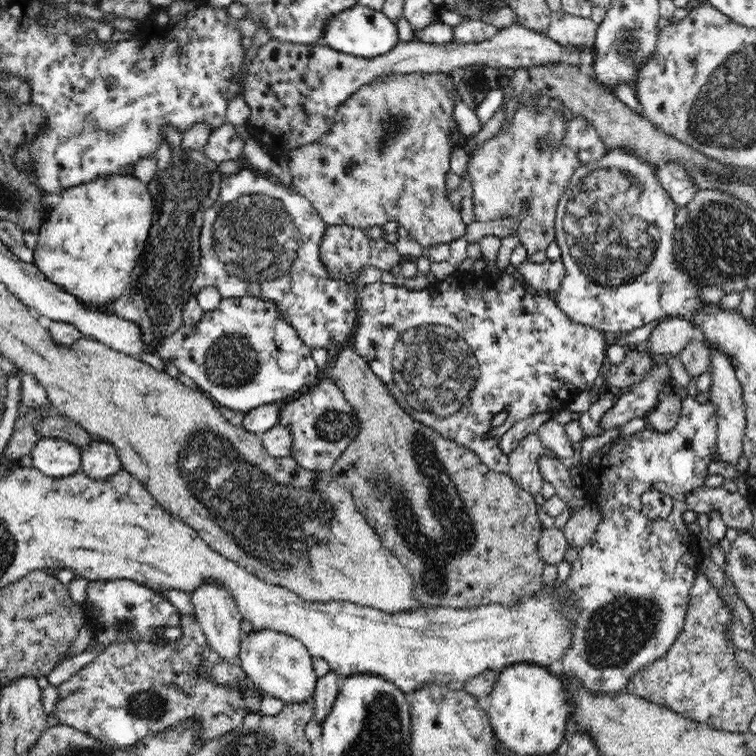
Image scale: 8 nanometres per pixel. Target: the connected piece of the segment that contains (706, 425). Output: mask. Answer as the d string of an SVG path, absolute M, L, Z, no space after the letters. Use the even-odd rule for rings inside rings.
M688 396L681 402L681 415L674 428L668 430L668 432L658 432L654 430L641 430L636 434L621 435L620 438L616 437L616 456L614 456L614 442L609 442L600 450L596 451L592 462L588 464L588 492L586 495L592 496L596 500L596 494L602 492L600 496L600 513L602 513L602 520L594 532L592 540L581 547L578 553L578 558L571 562L571 573L569 577L563 583L557 583L555 590L549 590L548 594L555 594L559 602L562 603L562 611L566 611L566 619L570 619L570 646L566 650L562 659L563 670L566 673L566 677L574 677L574 680L582 680L582 687L586 690L590 690L590 693L600 694L616 694L622 693L626 690L628 682L636 674L640 673L643 668L646 668L649 664L656 662L659 658L662 658L673 646L674 641L680 634L680 631L684 628L686 611L689 606L689 594L694 586L694 580L696 580L696 568L698 568L698 560L702 556L698 542L690 542L690 530L682 514L687 510L687 504L689 492L697 490L698 487L704 486L705 478L708 476L708 464L712 462L713 456L716 452L717 442L717 416L716 406L712 401L707 401L705 404L699 403L696 399ZM648 490L660 490L664 495L668 494L674 500L675 504L669 516L664 520L653 521L642 514L642 503L640 503L640 496Z

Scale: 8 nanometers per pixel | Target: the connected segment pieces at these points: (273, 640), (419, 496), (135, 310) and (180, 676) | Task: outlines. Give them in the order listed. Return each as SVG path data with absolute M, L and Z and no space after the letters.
M252 631L242 635L241 654L237 663L258 689L280 699L284 704L310 704L314 698L319 679L314 673L313 657L293 636L278 631Z
M346 346L338 354L338 358L334 362L334 368L332 368L328 376L338 385L340 392L346 397L346 401L354 407L359 422L356 438L346 447L338 460L334 462L330 471L331 476L338 481L338 484L341 484L352 493L357 509L364 515L368 524L379 536L383 547L387 548L410 571L413 576L415 599L420 600L421 604L430 607L467 609L491 605L492 603L502 604L505 607L517 606L522 599L536 594L543 586L542 571L545 562L542 561L542 557L538 555L538 549L536 549L536 544L540 540L544 529L540 521L538 521L538 514L536 513L538 507L534 501L534 496L518 486L516 481L507 473L495 472L495 470L488 468L488 465L484 464L473 450L447 439L425 424L416 422L397 403L397 399L382 380L370 370L369 364L356 351L356 348L352 350L350 346Z
M164 124L162 136L155 152L156 172L147 183L154 200L153 226L141 259L133 269L130 284L122 296L113 300L115 315L138 324L145 344L158 344L184 325L184 304L192 295L192 284L201 260L199 236L203 217L218 200L221 187L217 163L200 150L186 149L180 129Z
M181 614L179 626L182 637L175 640L173 647L126 642L105 648L91 663L70 677L70 680L58 686L59 702L53 713L56 723L78 729L108 748L116 749L130 749L150 734L164 733L166 728L172 728L174 724L180 724L187 718L201 722L202 744L238 728L249 714L243 696L240 696L239 690L218 688L195 676L194 668L198 668L198 664L208 664L208 659L202 655L204 648L208 648L207 640L195 615Z

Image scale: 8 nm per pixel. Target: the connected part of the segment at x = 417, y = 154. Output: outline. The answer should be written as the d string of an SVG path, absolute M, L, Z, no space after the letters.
M446 72L391 73L388 76L376 78L370 84L364 84L344 104L338 107L330 130L326 134L323 134L313 143L304 144L304 146L294 148L293 151L289 152L286 161L293 178L292 187L312 204L327 227L346 226L367 230L372 226L382 227L387 222L396 221L400 227L408 231L410 237L416 238L416 242L420 242L420 245L426 247L436 244L449 244L452 240L465 237L467 225L462 221L459 208L452 207L450 195L446 190L446 175L451 170L450 153L454 148L463 148L468 140L468 137L459 131L459 126L453 117L452 92L454 89L456 88L451 82L450 75Z

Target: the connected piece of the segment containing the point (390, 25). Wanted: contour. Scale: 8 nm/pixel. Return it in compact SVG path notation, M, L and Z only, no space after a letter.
M358 3L329 20L321 44L333 48L336 52L371 59L390 52L399 42L401 41L398 39L394 20L390 20L382 11L378 12Z

